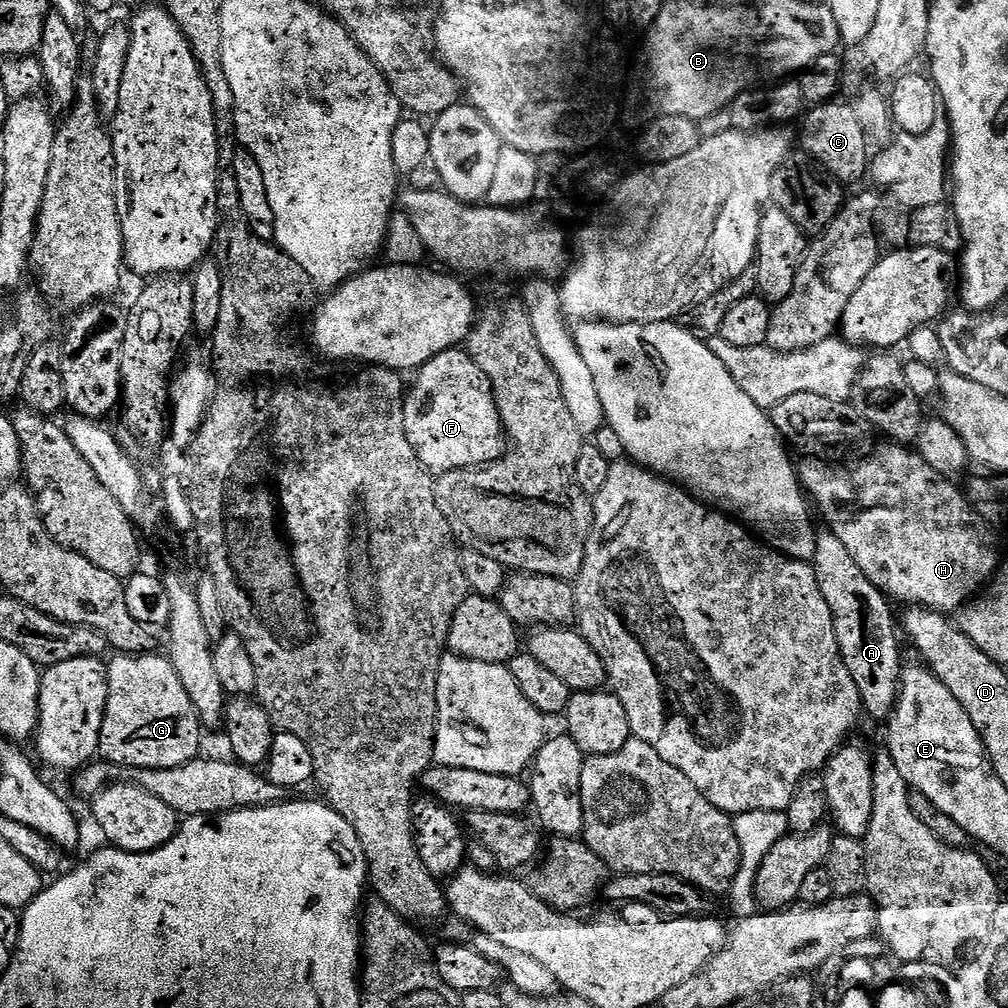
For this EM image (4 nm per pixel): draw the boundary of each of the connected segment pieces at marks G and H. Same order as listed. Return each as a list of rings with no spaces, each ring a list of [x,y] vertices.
[[[158,652],[119,653],[113,657],[107,663],[108,694],[99,735],[99,755],[111,765],[118,768],[126,766],[129,770],[149,766],[172,769],[199,757],[200,740],[204,734],[200,716],[179,681],[171,660],[161,653],[158,655]]]
[[[888,446],[892,448],[880,448],[877,450],[876,453],[873,454],[873,456],[868,456],[865,458],[864,461],[861,462],[860,465],[857,466],[856,469],[853,470],[852,473],[848,473],[846,469],[840,468],[844,466],[837,466],[835,463],[822,460],[819,458],[808,458],[805,459],[803,462],[804,465],[799,465],[798,468],[798,479],[800,482],[800,487],[803,489],[803,491],[806,493],[807,499],[811,501],[813,505],[816,504],[818,507],[820,507],[820,512],[822,515],[824,515],[824,520],[827,525],[827,527],[833,532],[835,536],[838,538],[842,538],[842,546],[846,546],[846,550],[850,552],[850,558],[854,558],[854,562],[858,564],[862,568],[862,574],[866,574],[866,578],[870,578],[870,582],[874,582],[874,586],[878,589],[880,589],[881,592],[884,593],[885,596],[891,598],[893,601],[901,600],[904,604],[912,604],[911,606],[919,606],[921,608],[935,608],[937,612],[942,612],[945,614],[952,614],[955,613],[957,610],[964,607],[965,604],[967,604],[968,601],[972,600],[973,597],[977,595],[991,581],[994,573],[997,570],[998,567],[998,557],[996,558],[996,544],[994,541],[992,541],[992,532],[993,529],[989,527],[989,525],[983,520],[979,514],[977,514],[976,509],[972,507],[971,504],[968,503],[968,497],[965,495],[963,491],[960,492],[958,489],[956,489],[957,485],[953,483],[953,481],[945,480],[944,477],[938,475],[936,471],[932,469],[932,467],[924,461],[919,454],[919,451],[916,450],[909,450],[907,447],[904,446]]]

